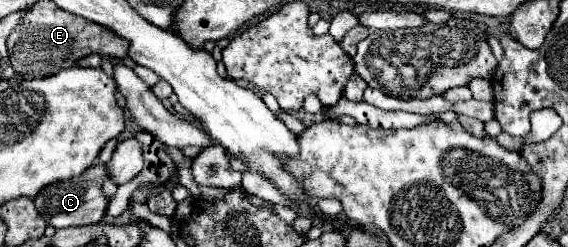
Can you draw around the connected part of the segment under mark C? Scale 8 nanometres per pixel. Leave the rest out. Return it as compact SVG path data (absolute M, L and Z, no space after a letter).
M96 163L88 167L78 177L72 177L68 181L56 181L44 187L36 197L34 205L44 217L44 221L56 229L64 227L82 227L82 225L94 225L100 223L100 219L106 213L108 197L102 193L102 183L108 179L108 167L106 163Z

